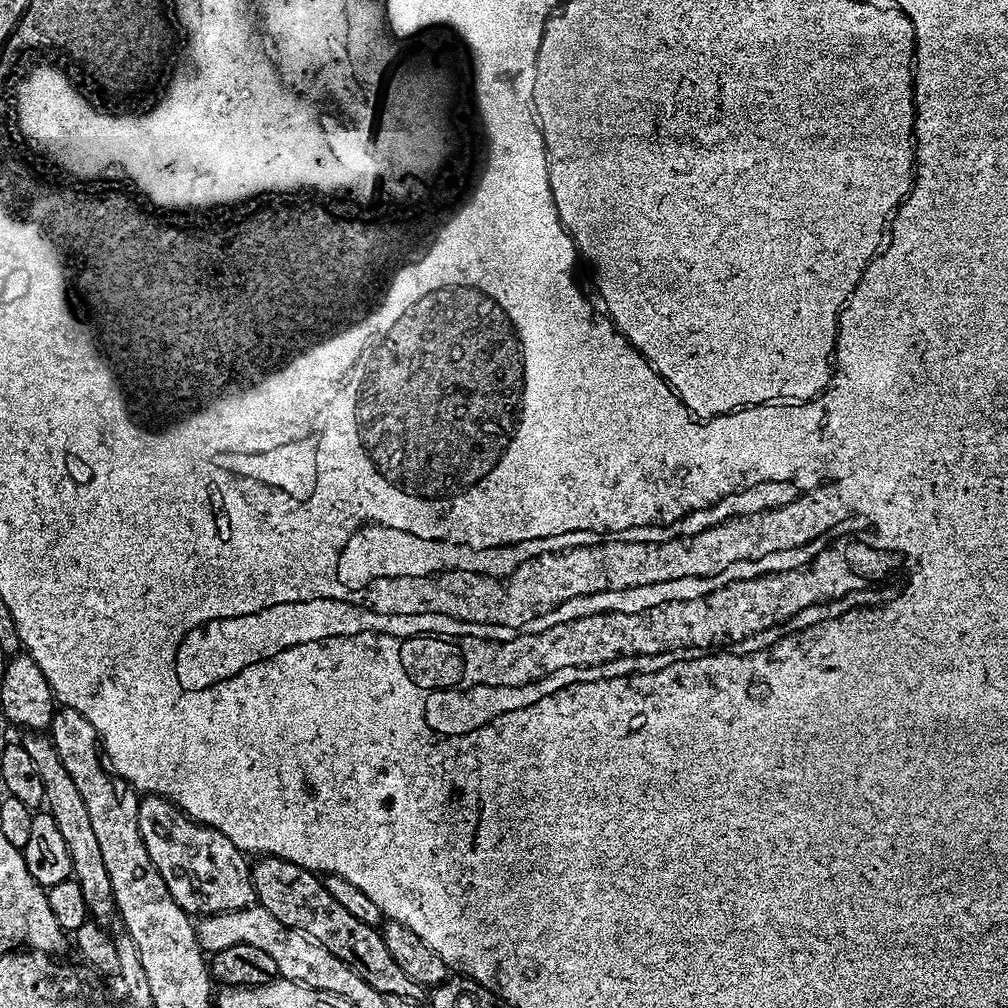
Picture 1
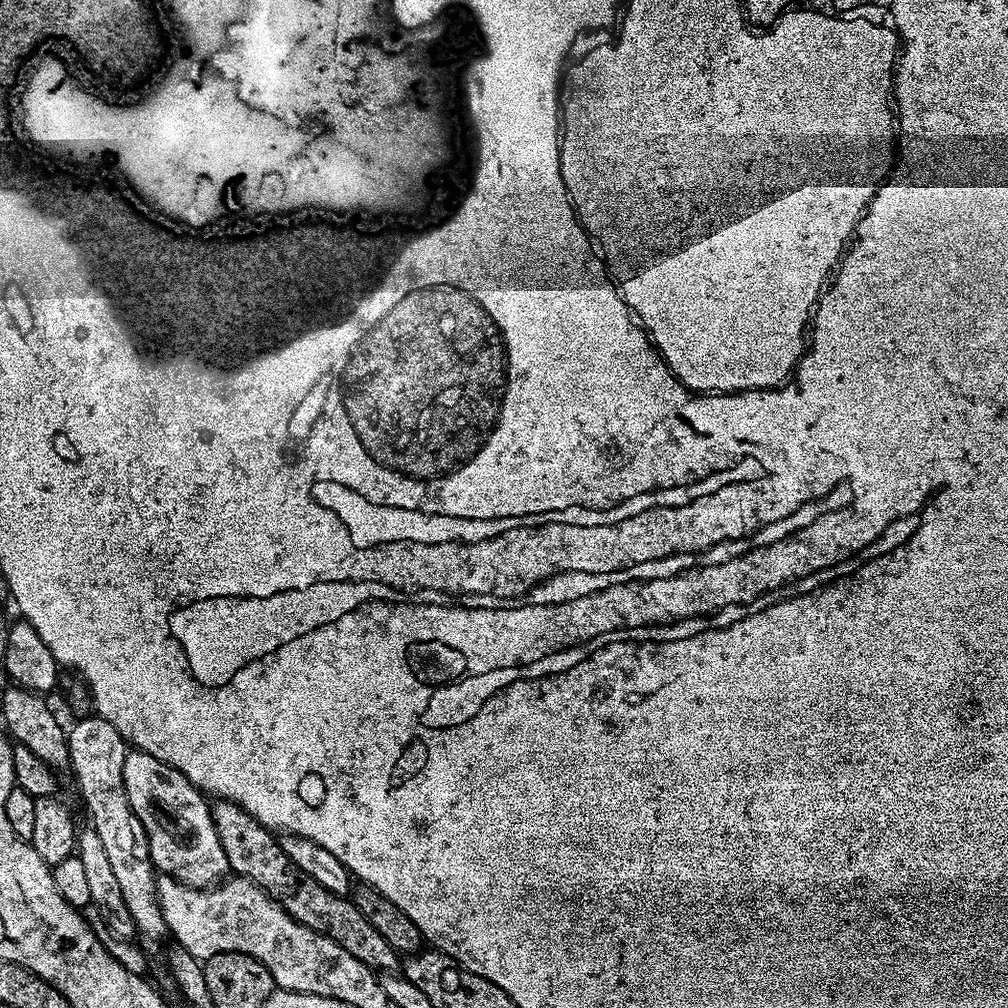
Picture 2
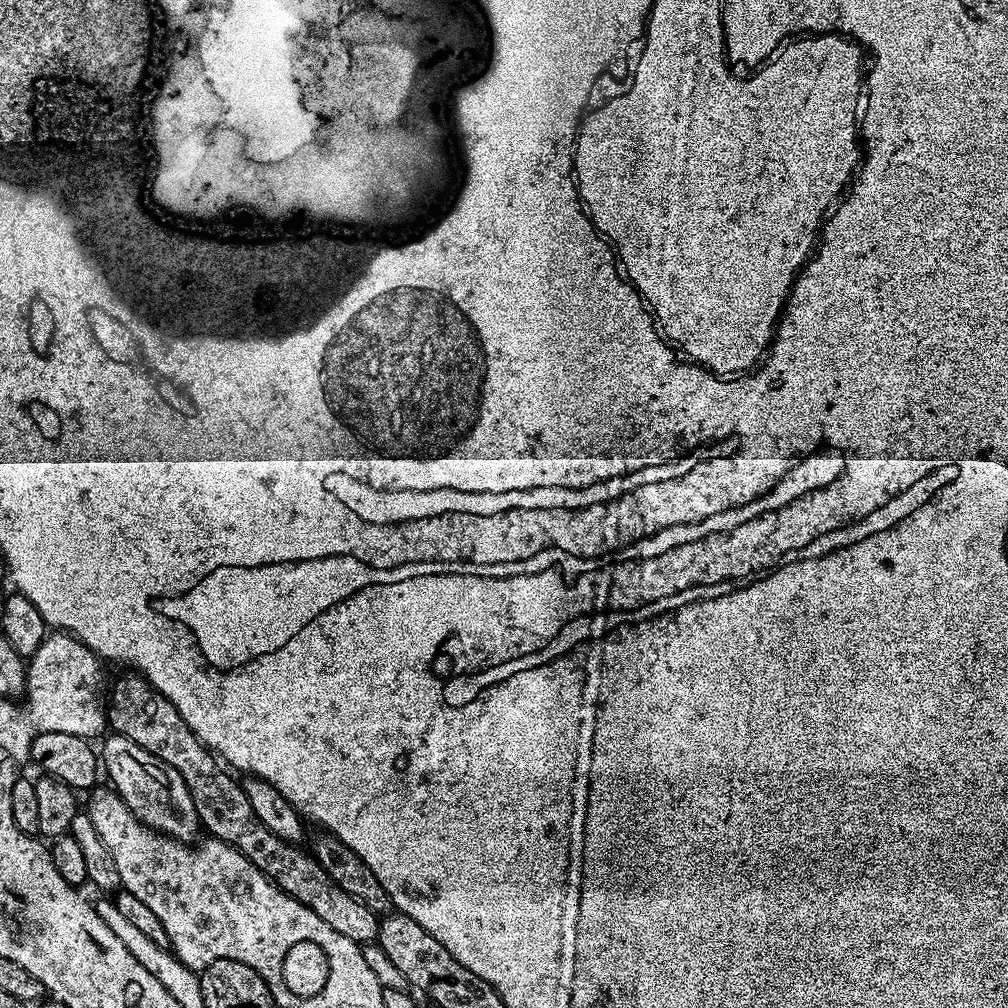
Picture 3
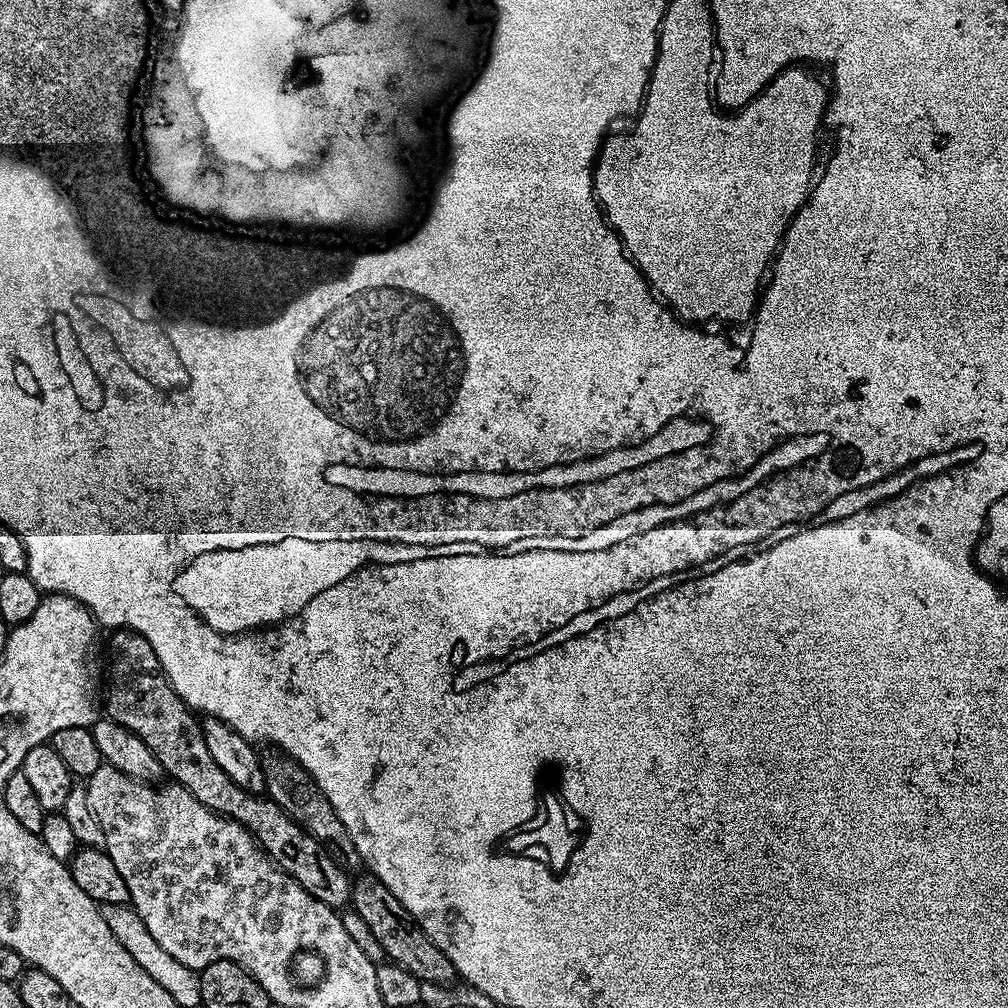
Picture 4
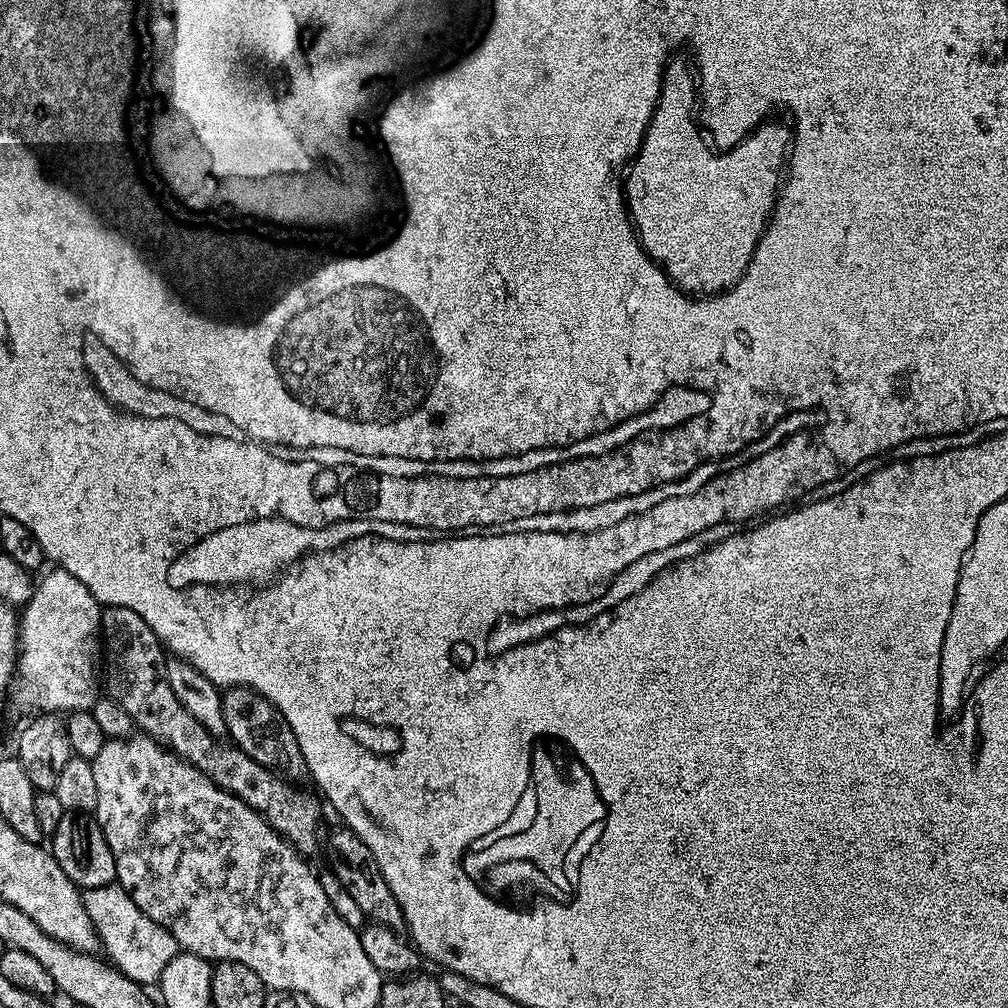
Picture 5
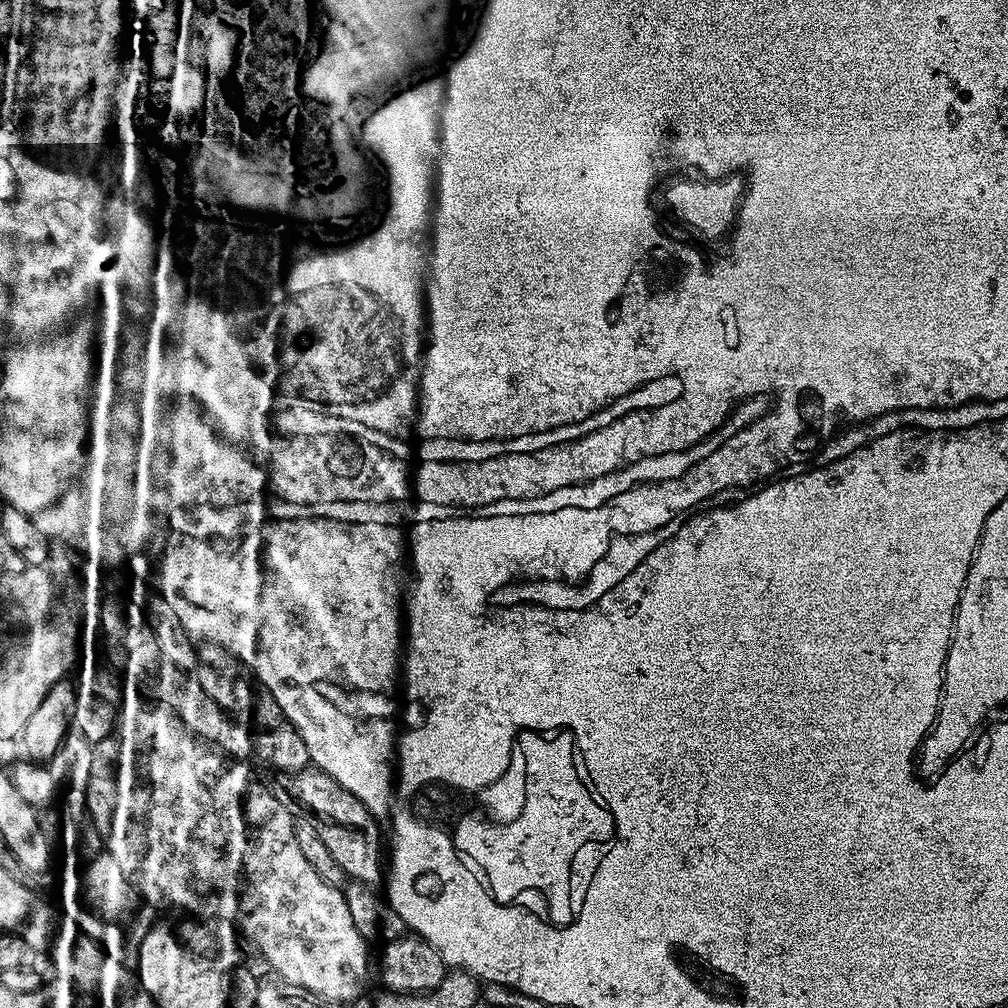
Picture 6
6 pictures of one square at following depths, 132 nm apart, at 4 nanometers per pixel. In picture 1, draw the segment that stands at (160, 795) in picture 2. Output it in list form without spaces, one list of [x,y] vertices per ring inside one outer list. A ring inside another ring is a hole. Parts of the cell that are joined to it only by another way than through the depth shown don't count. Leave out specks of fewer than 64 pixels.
[[[148,794],[141,799],[138,810],[138,826],[144,839],[146,850],[150,854],[150,862],[162,874],[162,882],[166,882],[166,890],[182,906],[182,910],[193,917],[213,916],[219,912],[233,912],[243,908],[253,907],[257,903],[256,891],[252,885],[252,869],[245,853],[238,851],[234,842],[226,838],[218,830],[192,820],[185,812],[181,812],[163,796]]]

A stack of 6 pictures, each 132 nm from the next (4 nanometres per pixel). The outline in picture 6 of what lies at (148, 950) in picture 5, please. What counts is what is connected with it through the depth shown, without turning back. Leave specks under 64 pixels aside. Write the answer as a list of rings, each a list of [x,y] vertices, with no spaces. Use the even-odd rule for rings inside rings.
[[[100,854],[95,859],[87,861],[84,873],[79,876],[72,872],[60,884],[59,907],[65,916],[74,918],[74,922],[92,940],[100,945],[103,955],[114,958],[118,963],[128,966],[139,957],[140,944],[149,930],[145,924],[116,924],[124,920],[138,905],[138,896],[132,884],[122,874],[122,866],[114,862],[107,854]]]

